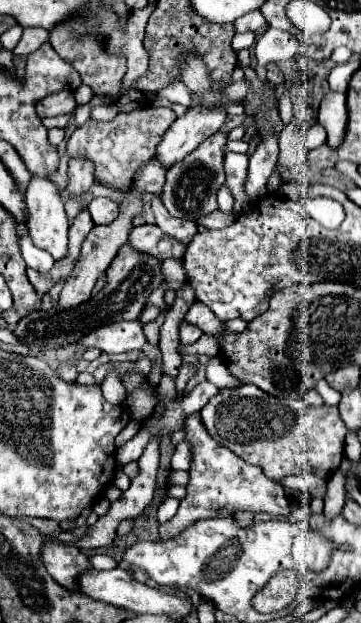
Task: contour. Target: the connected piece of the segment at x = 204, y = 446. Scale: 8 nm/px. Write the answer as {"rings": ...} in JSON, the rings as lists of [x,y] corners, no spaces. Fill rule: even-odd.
{"rings":[[[191,413],[185,419],[183,429],[185,429],[185,441],[191,445],[191,453],[193,453],[187,495],[185,499],[181,499],[175,517],[159,525],[161,539],[175,537],[181,529],[185,529],[185,525],[191,525],[201,517],[217,517],[219,511],[237,513],[239,509],[251,509],[251,511],[267,511],[281,517],[289,515],[291,501],[285,489],[279,483],[267,479],[259,467],[245,463],[233,451],[217,445],[217,441],[209,437],[199,413]]]}

